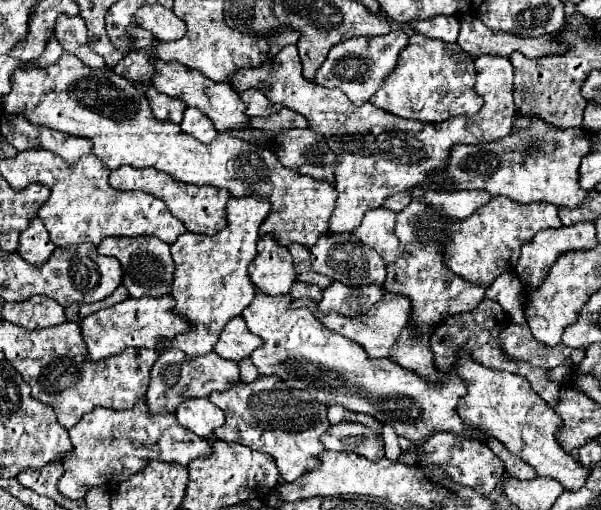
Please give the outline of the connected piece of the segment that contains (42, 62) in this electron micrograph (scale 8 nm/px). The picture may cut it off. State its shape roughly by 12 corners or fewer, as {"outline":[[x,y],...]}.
{"outline":[[59,44],[45,46],[43,56],[35,66],[55,64],[59,60],[63,48]]}

